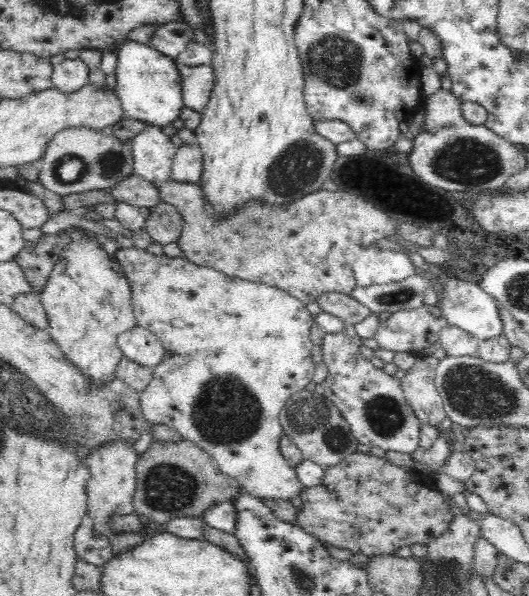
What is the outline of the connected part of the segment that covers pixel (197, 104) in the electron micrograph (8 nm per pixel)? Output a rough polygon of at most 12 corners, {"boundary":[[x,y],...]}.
{"boundary":[[176,63],[184,107],[202,113],[214,91],[212,65]]}

